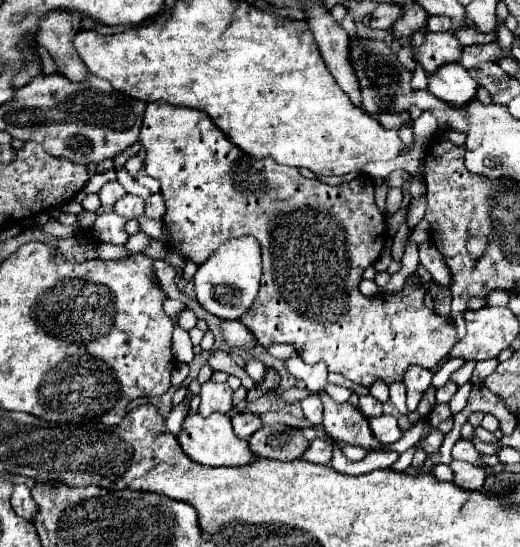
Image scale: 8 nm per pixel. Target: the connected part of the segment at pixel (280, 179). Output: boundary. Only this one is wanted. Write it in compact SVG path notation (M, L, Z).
M167 103L147 105L139 143L145 149L143 173L161 183L167 207L163 217L169 231L167 249L201 265L227 239L253 235L259 241L265 265L261 289L241 323L263 347L289 343L305 363L325 361L329 371L339 371L353 383L369 387L375 379L383 379L387 385L399 381L409 365L431 369L457 343L455 323L423 305L427 291L421 279L417 287L405 287L394 294L366 297L359 293L357 287L363 271L377 261L385 245L385 217L375 205L375 187L369 179L367 183L353 179L351 183L331 187L317 179L305 179L299 169L279 165L273 159L251 159L227 141L205 113Z

